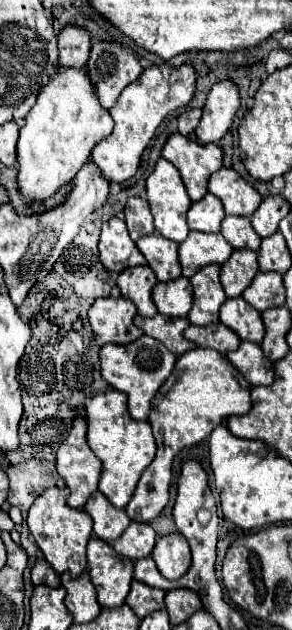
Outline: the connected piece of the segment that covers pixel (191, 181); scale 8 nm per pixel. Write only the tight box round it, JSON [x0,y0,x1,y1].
[163,133,223,201]

